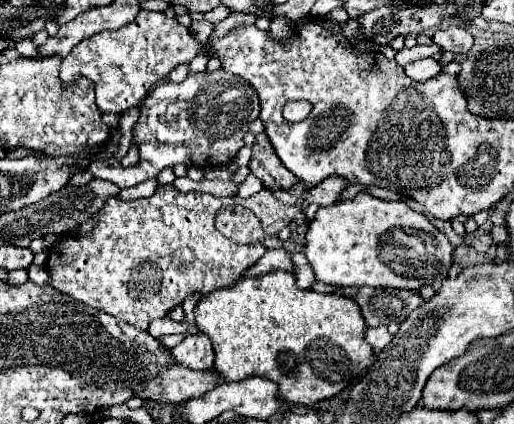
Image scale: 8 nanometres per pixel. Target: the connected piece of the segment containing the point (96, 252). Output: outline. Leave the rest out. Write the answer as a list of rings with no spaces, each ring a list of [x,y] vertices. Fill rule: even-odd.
[[[160,185],[158,191],[146,199],[120,201],[116,197],[110,197],[96,215],[96,227],[88,235],[74,237],[74,233],[64,233],[56,243],[52,243],[52,247],[48,249],[50,257],[46,263],[46,269],[52,279],[50,285],[70,295],[72,299],[78,299],[94,309],[106,311],[144,331],[152,319],[162,319],[176,305],[180,305],[188,293],[210,293],[214,289],[232,287],[242,277],[242,273],[266,253],[266,247],[262,247],[262,243],[230,243],[230,239],[226,239],[224,235],[220,235],[218,229],[214,229],[214,217],[222,207],[228,205],[246,205],[250,211],[254,211],[254,215],[262,223],[264,233],[270,237],[278,235],[278,231],[284,229],[298,211],[296,207],[276,199],[270,189],[262,189],[248,199],[242,199],[238,195],[218,199],[208,193],[180,193],[172,185]]]

